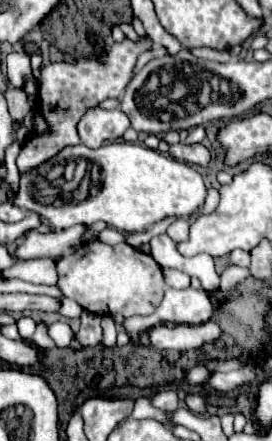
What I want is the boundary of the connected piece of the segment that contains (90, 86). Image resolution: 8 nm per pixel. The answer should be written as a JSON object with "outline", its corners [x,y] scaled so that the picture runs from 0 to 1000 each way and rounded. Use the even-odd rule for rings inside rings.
{"outline":[[[460,88],[452,98],[408,98],[393,107],[393,116],[357,134],[342,134],[342,129],[290,134],[290,138],[276,138],[276,147],[246,147],[246,143],[165,147],[151,156],[151,179],[143,179],[143,247],[151,247],[158,265],[188,279],[188,288],[202,288],[202,297],[188,306],[129,306],[85,329],[85,338],[63,356],[70,388],[107,392],[107,388],[136,383],[151,370],[202,356],[224,338],[239,338],[254,329],[290,329],[290,306],[276,297],[276,288],[283,288],[305,252],[357,243],[371,229],[401,224],[401,220],[445,220],[489,170],[504,129],[526,116],[540,116],[548,107],[555,107],[555,88],[518,88],[511,98]]]}

